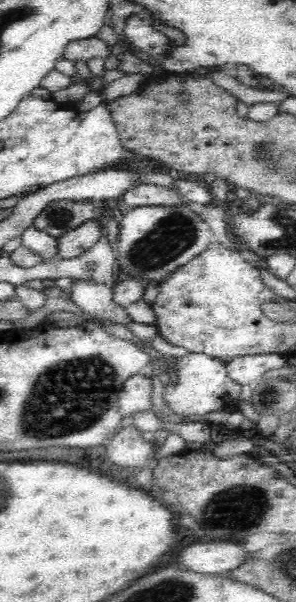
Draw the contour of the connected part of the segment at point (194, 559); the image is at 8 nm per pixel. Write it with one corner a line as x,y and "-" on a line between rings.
204,542
188,546
182,556
182,566
190,571
205,574
228,574
252,560
254,552
248,552
243,543

